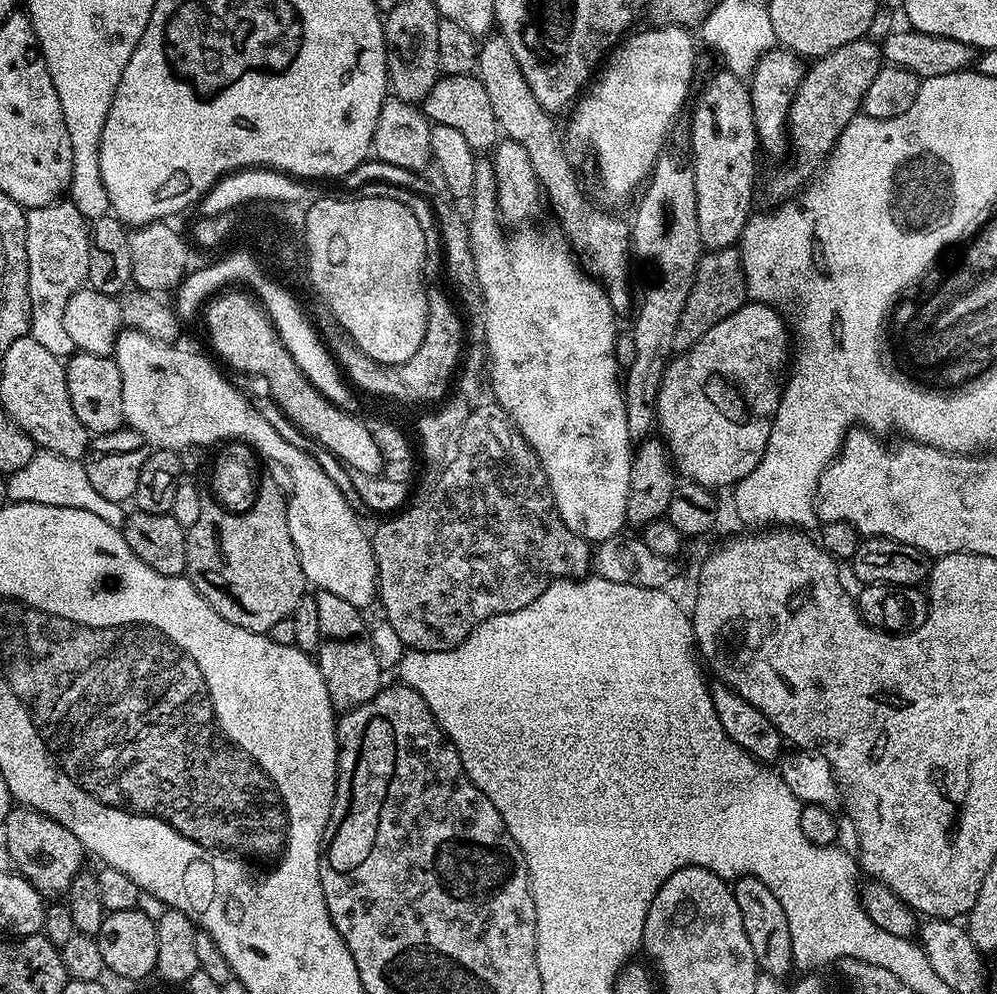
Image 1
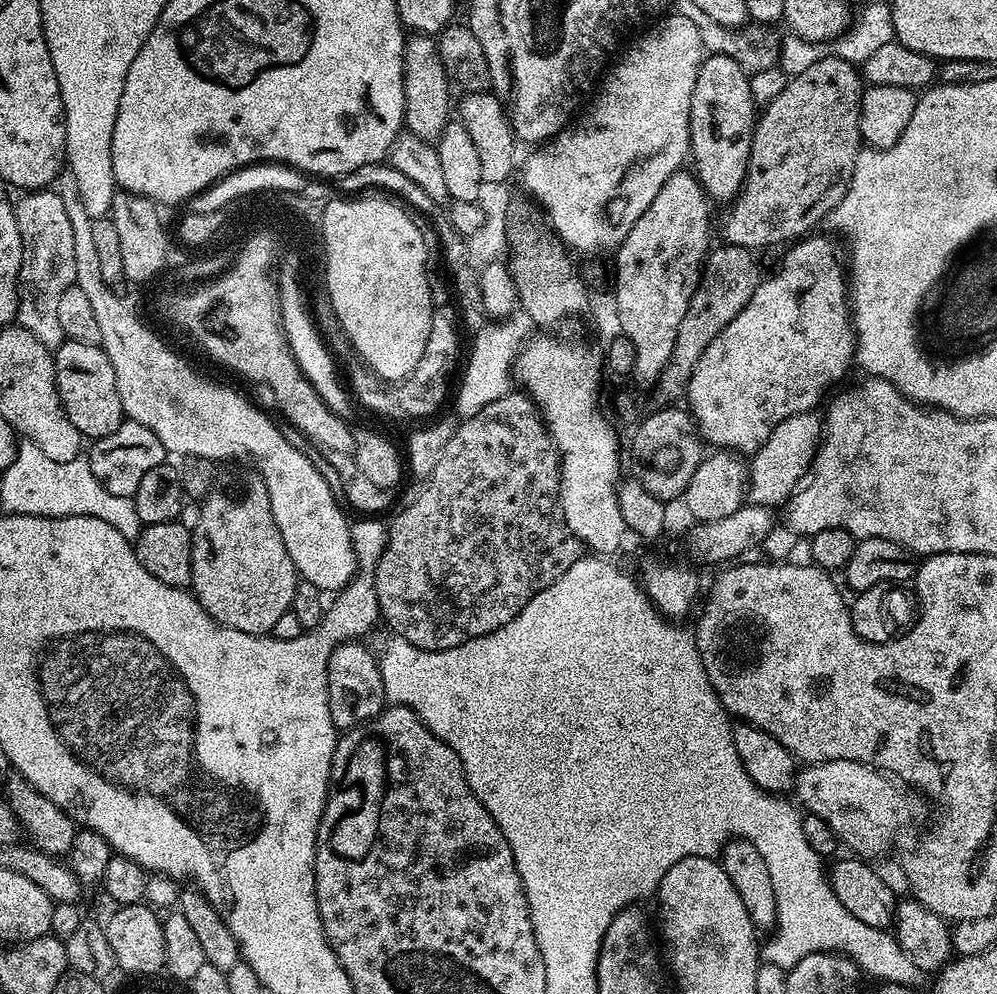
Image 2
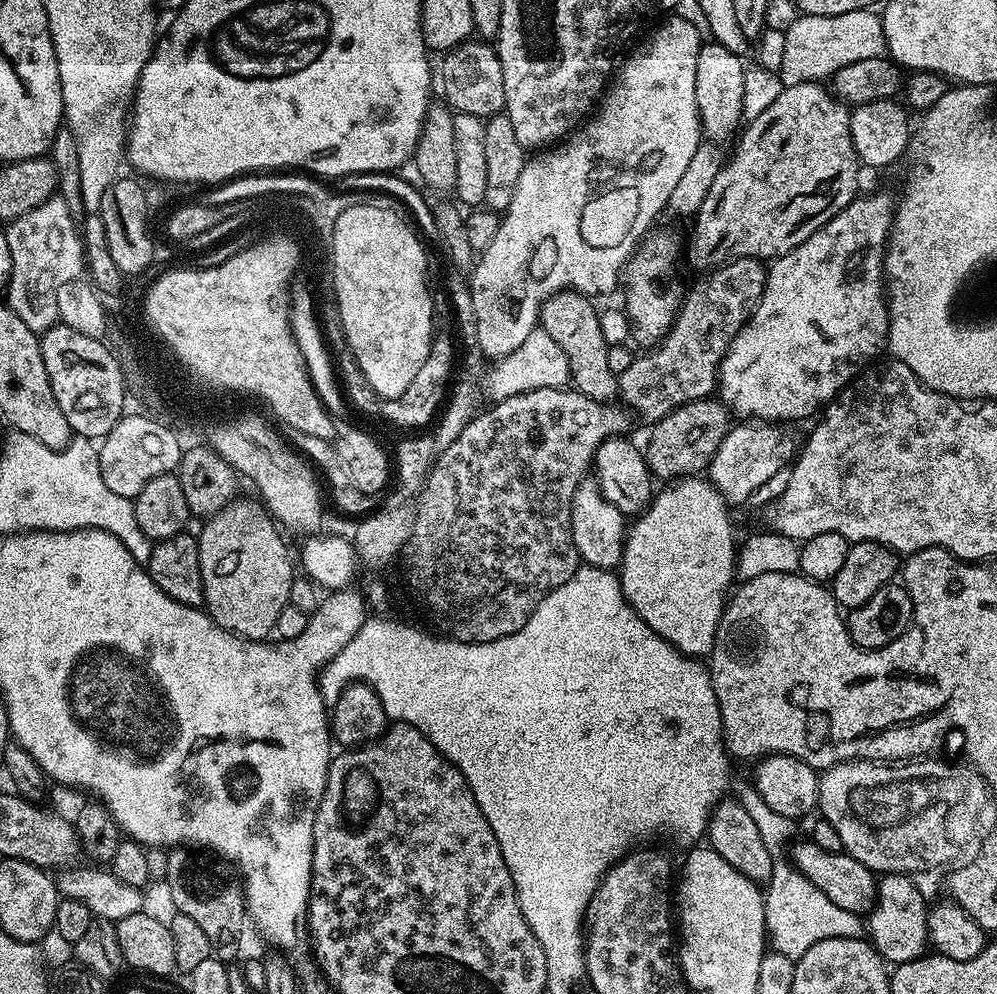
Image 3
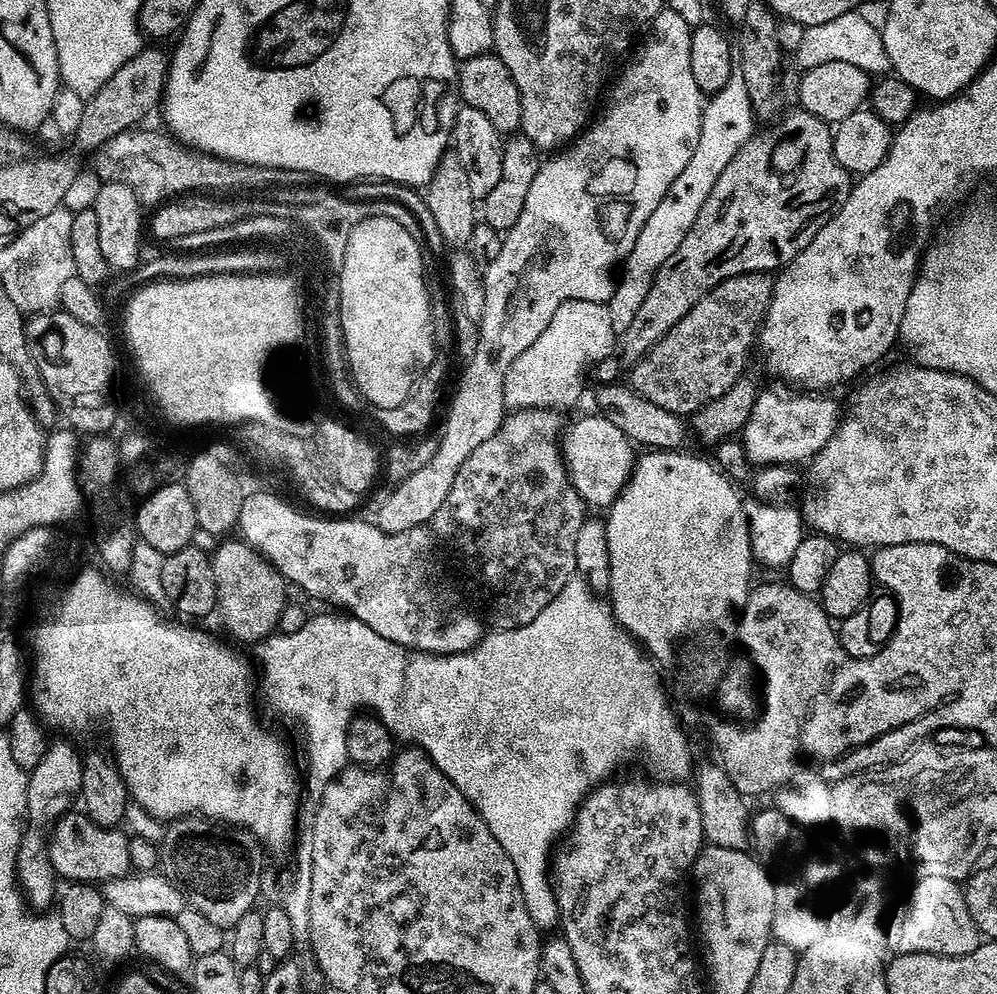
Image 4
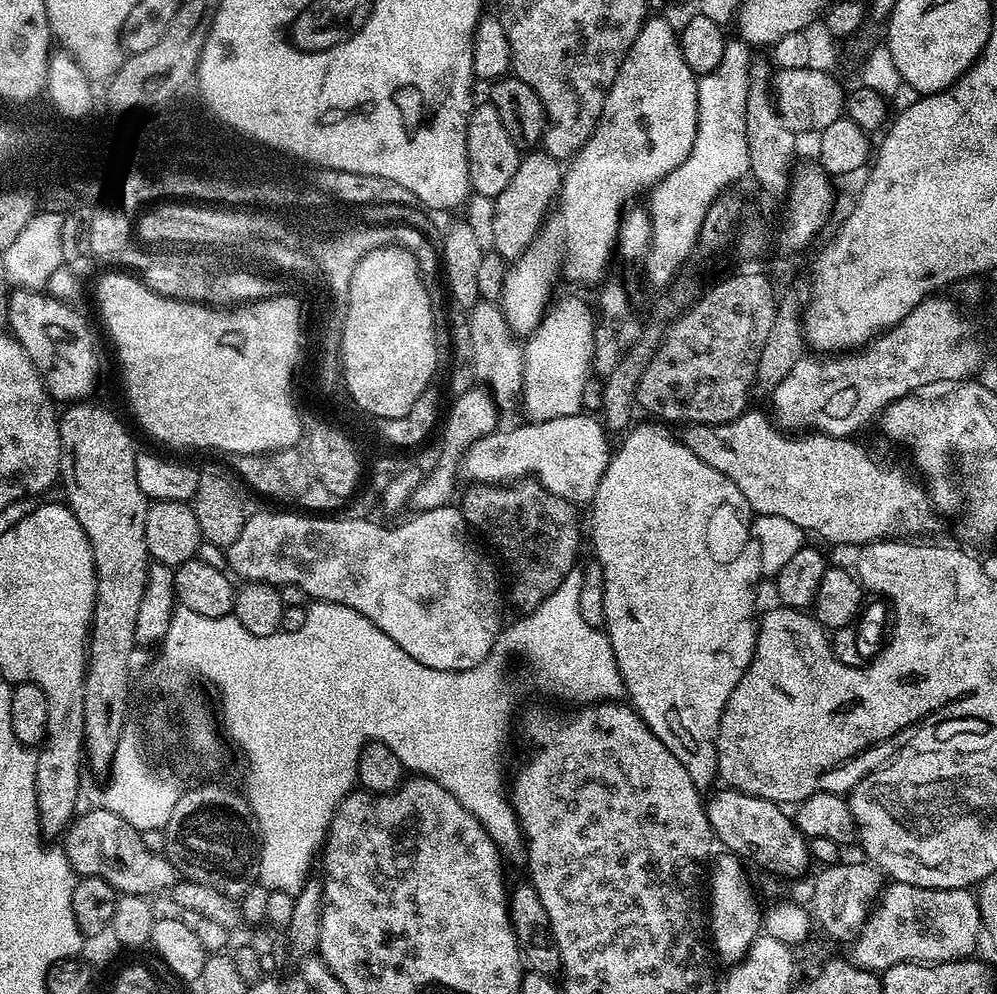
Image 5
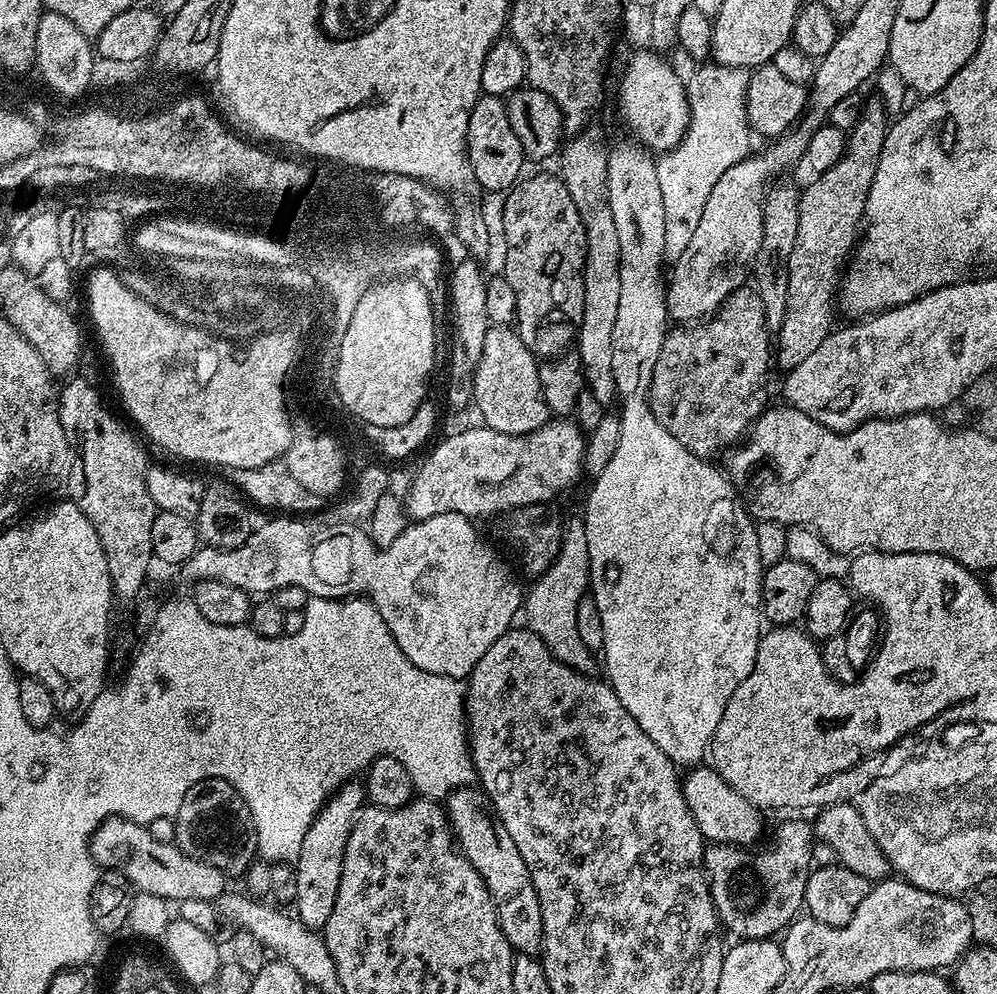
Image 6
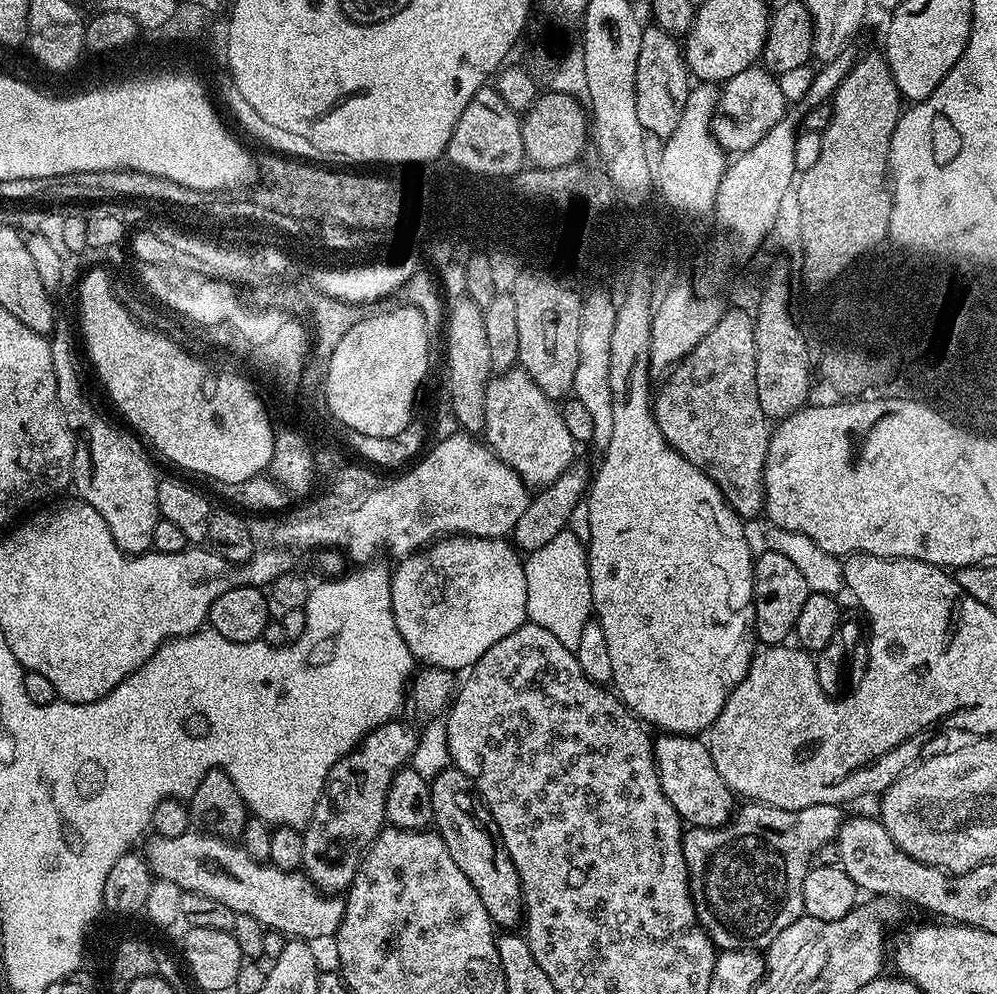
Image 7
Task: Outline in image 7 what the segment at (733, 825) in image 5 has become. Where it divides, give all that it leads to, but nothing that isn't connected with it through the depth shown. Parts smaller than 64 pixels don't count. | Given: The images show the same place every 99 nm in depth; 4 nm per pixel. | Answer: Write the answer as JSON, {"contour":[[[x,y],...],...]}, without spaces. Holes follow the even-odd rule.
{"contour":[[[660,734],[655,737],[654,751],[662,790],[685,825],[717,828],[729,820],[734,812],[734,793],[711,764],[712,755],[703,739],[692,734]]]}

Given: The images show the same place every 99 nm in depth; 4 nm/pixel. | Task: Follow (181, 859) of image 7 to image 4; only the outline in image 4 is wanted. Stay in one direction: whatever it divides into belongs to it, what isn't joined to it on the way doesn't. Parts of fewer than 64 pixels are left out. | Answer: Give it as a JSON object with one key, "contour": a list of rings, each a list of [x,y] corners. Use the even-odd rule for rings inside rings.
{"contour":[[[69,810],[51,828],[48,836],[48,852],[50,862],[57,877],[64,882],[79,882],[82,884],[99,885],[105,880],[122,878],[133,871],[130,850],[128,849],[128,836],[120,833],[119,827],[103,828],[95,824],[83,811]]]}

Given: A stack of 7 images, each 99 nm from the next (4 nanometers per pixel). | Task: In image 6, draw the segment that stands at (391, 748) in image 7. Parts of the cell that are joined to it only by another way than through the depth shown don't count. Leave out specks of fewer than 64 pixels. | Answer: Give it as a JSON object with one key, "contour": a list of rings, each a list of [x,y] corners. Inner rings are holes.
{"contour":[[[363,783],[341,784],[340,788],[332,793],[332,797],[324,803],[324,807],[314,818],[310,830],[306,830],[306,838],[302,838],[302,850],[294,861],[297,880],[294,916],[303,928],[323,930],[326,926],[330,918],[330,910],[334,910],[334,902],[338,896],[338,882],[342,874],[346,838],[352,829],[354,817],[361,808],[365,807],[365,804],[366,793]]]}

